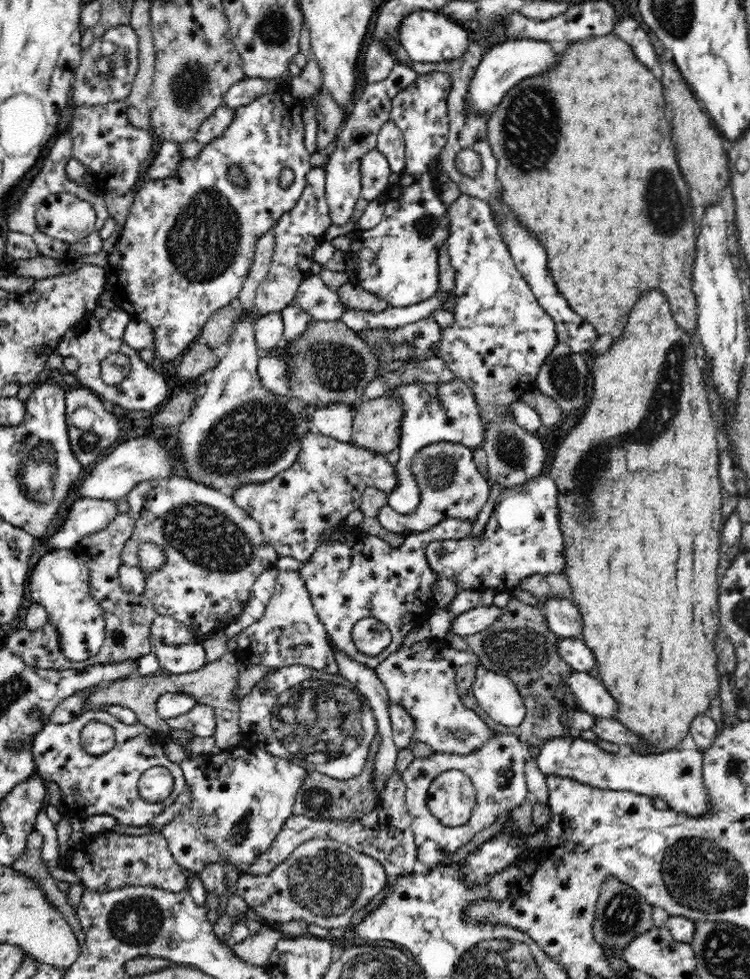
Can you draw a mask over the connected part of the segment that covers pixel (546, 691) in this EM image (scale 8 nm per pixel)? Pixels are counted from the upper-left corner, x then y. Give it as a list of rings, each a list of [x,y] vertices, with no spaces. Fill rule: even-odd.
[[[512,596],[498,620],[466,638],[470,644],[469,651],[479,656],[477,664],[510,677],[525,702],[524,721],[518,726],[496,724],[496,728],[492,728],[494,733],[515,735],[522,743],[534,748],[548,740],[570,736],[572,729],[563,724],[562,715],[580,708],[564,680],[574,670],[558,654],[558,639],[559,636],[548,628],[538,606],[524,604]]]

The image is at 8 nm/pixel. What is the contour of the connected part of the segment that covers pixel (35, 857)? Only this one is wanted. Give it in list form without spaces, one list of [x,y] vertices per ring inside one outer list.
[[[34,830],[27,838],[27,846],[24,855],[18,858],[11,866],[13,871],[22,872],[30,879],[36,881],[40,885],[40,889],[44,891],[44,895],[48,897],[48,901],[52,906],[56,907],[60,913],[64,915],[64,919],[71,926],[79,945],[82,947],[85,943],[85,934],[80,926],[77,910],[67,901],[67,892],[60,891],[58,881],[50,873],[46,867],[45,861],[42,859],[43,836],[40,832]]]

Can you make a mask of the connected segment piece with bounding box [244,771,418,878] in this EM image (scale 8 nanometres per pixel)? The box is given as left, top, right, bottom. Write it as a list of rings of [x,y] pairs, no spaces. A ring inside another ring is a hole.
[[[394,771],[389,777],[384,792],[376,802],[376,806],[359,819],[340,819],[330,821],[330,819],[314,819],[307,816],[290,816],[270,848],[261,855],[257,862],[244,873],[248,875],[265,875],[272,872],[278,864],[284,863],[296,848],[312,838],[328,838],[343,842],[355,848],[358,852],[370,856],[384,866],[386,874],[389,877],[406,876],[412,874],[414,865],[418,861],[417,846],[414,840],[412,821],[408,812],[407,803],[407,785],[400,773]]]

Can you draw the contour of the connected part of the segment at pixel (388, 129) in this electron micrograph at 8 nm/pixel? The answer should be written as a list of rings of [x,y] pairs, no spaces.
[[[390,120],[381,126],[377,134],[377,148],[387,159],[392,172],[404,170],[406,147],[400,127]]]

